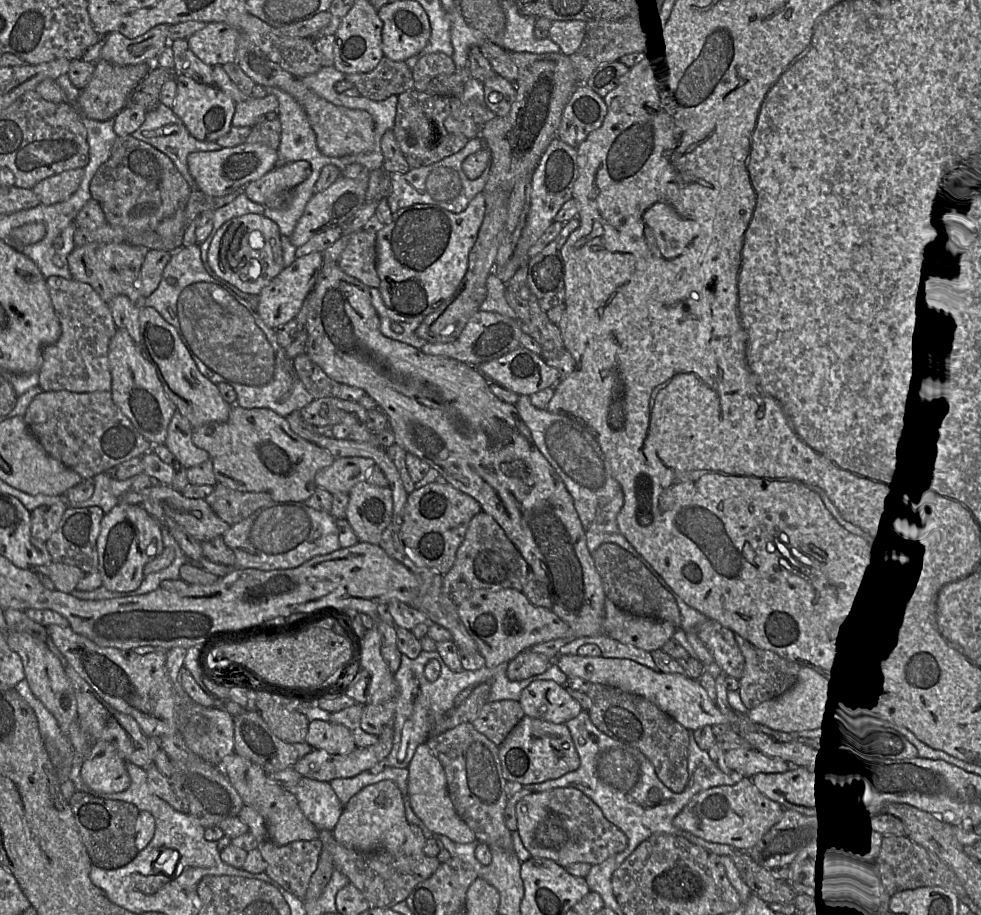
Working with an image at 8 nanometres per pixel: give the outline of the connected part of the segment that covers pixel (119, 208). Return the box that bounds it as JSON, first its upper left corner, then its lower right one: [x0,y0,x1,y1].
[89,134,191,231]

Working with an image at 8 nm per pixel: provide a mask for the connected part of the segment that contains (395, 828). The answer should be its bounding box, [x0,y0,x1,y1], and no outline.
[332,780,409,853]

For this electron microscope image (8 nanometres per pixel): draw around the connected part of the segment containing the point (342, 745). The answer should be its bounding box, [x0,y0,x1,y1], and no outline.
[306,717,356,754]

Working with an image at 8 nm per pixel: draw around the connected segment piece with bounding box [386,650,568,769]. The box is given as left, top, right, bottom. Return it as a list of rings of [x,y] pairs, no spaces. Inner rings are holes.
[[[422,650],[418,657],[411,659],[406,655],[401,655],[399,669],[394,674],[398,692],[395,698],[396,711],[394,716],[394,737],[391,752],[386,758],[391,767],[408,768],[409,763],[415,753],[416,748],[431,737],[432,726],[435,722],[443,720],[455,707],[455,698],[467,688],[475,688],[481,683],[489,682],[491,690],[488,702],[500,700],[520,700],[521,692],[531,682],[535,680],[553,680],[560,685],[565,685],[568,676],[563,673],[555,662],[542,674],[537,674],[521,681],[511,681],[506,675],[507,664],[500,664],[490,668],[484,666],[478,670],[462,670],[460,672],[452,671],[443,661],[438,651],[427,652]],[[436,659],[440,664],[440,675],[435,681],[429,681],[424,674],[426,663]]]

